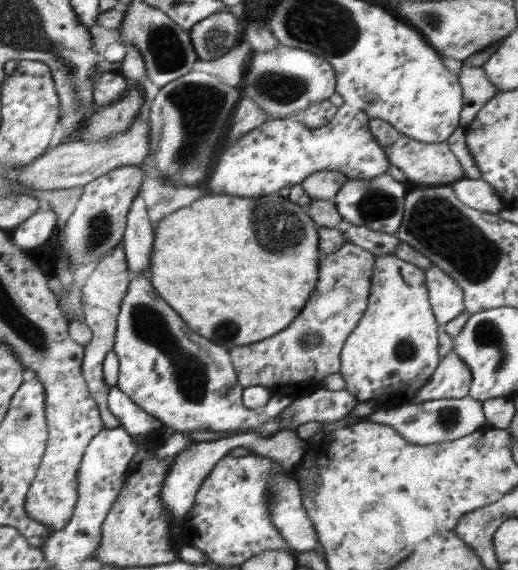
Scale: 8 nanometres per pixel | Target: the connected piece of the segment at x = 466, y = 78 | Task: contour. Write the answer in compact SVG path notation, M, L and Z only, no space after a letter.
M464 62L458 79L464 102L460 112L460 126L465 127L475 118L481 107L501 90L489 82L482 67L468 66Z

